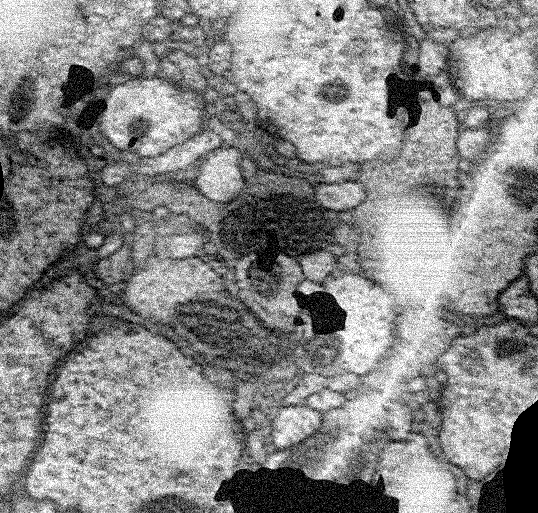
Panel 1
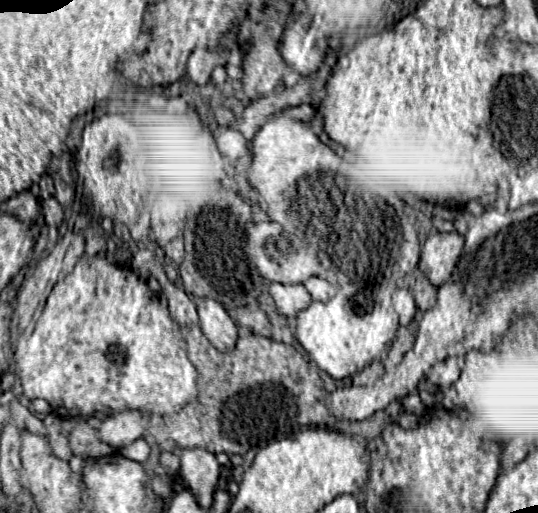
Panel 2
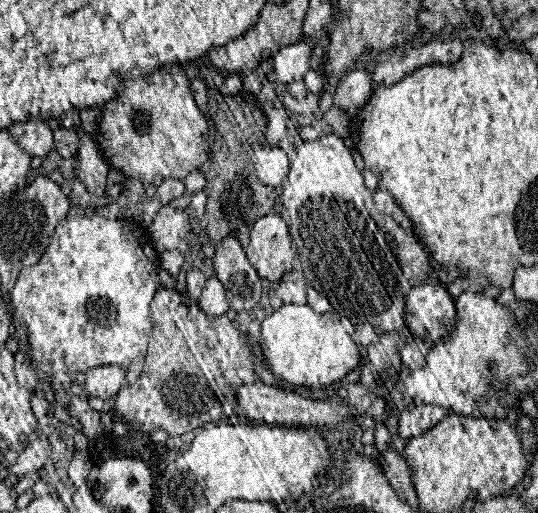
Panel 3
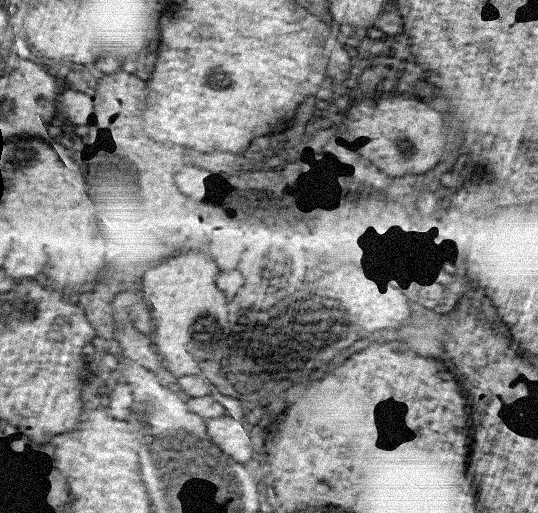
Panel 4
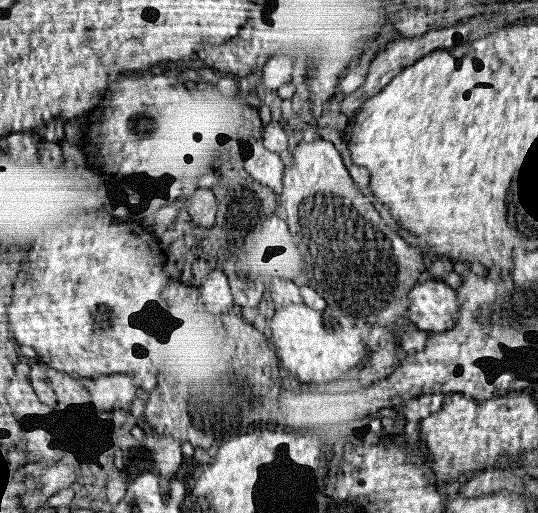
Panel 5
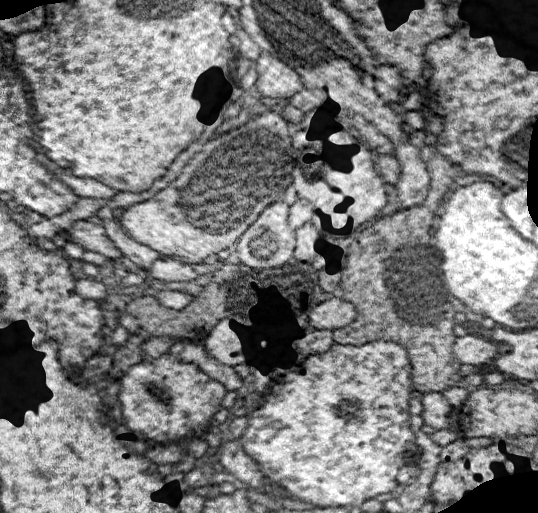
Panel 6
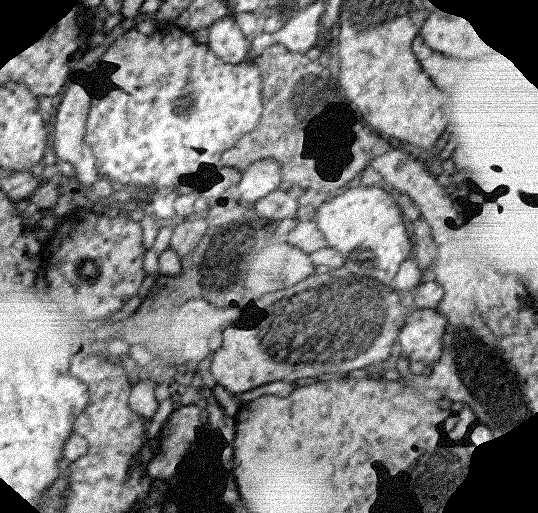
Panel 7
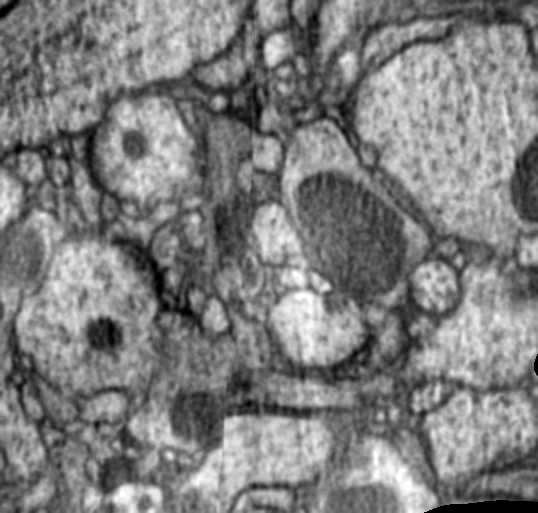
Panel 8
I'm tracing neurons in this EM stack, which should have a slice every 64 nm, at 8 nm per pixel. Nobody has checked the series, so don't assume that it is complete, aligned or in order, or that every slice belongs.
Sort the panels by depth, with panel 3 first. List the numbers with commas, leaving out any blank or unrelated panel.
3, 8, 5, 7, 2, 6, 4, 1

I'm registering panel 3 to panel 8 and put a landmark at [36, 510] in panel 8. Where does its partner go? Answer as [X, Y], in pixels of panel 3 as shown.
[22, 480]

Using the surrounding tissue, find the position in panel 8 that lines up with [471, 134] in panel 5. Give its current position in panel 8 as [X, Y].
[468, 124]

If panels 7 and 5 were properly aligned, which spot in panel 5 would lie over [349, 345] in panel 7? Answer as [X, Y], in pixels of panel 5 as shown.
[380, 252]

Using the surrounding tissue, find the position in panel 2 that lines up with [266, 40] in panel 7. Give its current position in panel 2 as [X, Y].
[169, 445]

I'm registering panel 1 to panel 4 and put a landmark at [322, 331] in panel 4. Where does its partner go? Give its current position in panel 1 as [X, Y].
[209, 325]

